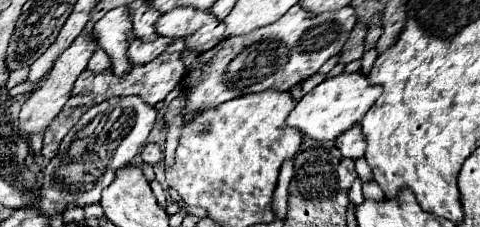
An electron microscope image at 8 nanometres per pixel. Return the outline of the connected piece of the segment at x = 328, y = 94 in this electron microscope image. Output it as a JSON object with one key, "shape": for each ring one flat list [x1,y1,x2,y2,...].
{"shape":[[342,73,338,77,328,77,302,97,302,101,288,115,286,125,298,129,318,143,334,141,366,115,366,111,376,103,380,93,382,91,378,89,378,85,372,85,364,73]]}

